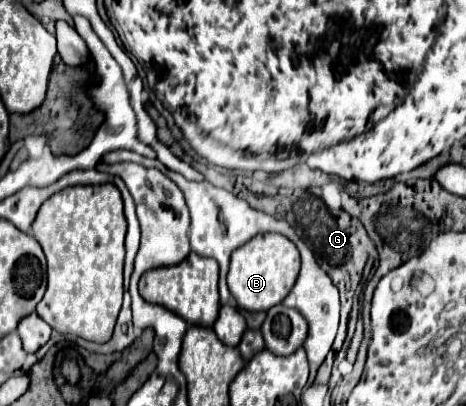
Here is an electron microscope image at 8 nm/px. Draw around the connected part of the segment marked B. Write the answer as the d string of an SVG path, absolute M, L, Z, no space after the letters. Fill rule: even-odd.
M279 233L255 235L251 241L231 253L231 267L227 275L229 291L241 309L267 311L287 297L299 275L299 267L301 259L293 241Z

